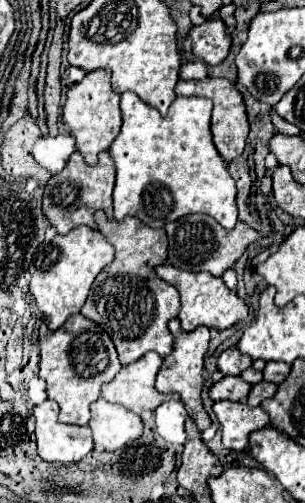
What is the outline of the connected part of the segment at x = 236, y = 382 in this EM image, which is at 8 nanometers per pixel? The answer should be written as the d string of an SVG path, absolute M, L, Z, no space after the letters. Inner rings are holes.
M225 376L221 382L213 384L209 390L211 400L245 400L249 396L251 384L245 382L241 376Z

